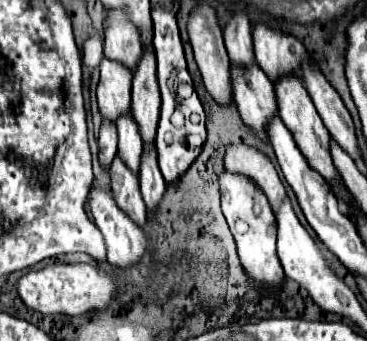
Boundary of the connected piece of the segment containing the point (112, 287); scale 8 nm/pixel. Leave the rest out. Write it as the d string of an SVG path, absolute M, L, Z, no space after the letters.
M52 263L46 265L40 271L26 273L18 283L18 293L26 307L40 311L44 315L48 313L66 313L66 315L82 315L92 309L106 307L116 291L116 283L112 277L104 271L96 271L90 265L64 265L64 263Z

